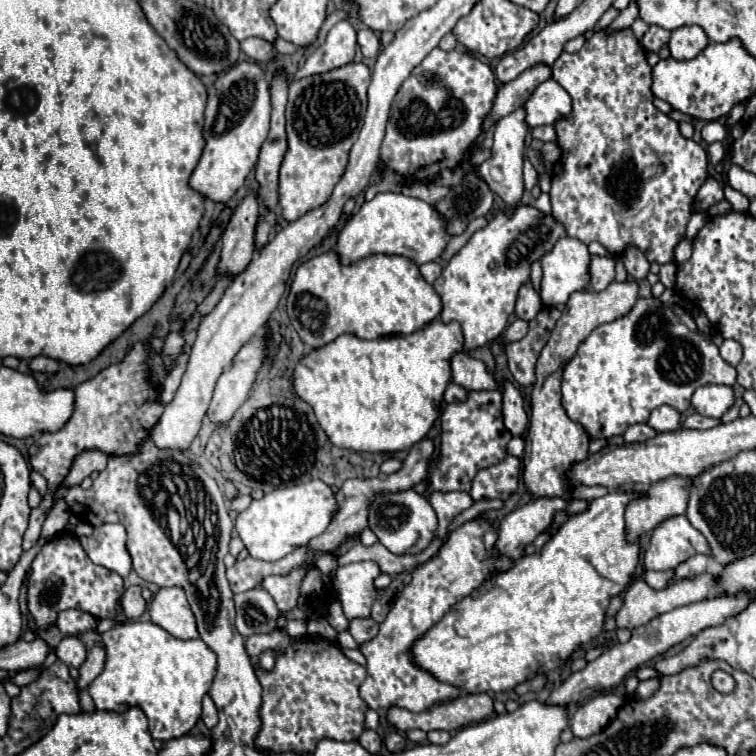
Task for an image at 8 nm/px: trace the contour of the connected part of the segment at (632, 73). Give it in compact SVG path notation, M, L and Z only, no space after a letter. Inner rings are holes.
M600 29L600 31L594 31L594 35L584 43L584 47L576 53L562 53L554 65L552 65L552 79L556 83L560 83L568 95L572 97L572 113L560 121L556 121L554 129L556 129L556 145L560 147L562 151L562 157L560 157L560 165L562 165L562 171L556 173L552 177L552 189L550 189L550 199L552 199L552 215L566 225L566 231L568 231L568 237L574 237L574 239L580 239L582 243L592 243L592 241L598 241L600 245L606 247L608 253L612 255L622 255L628 247L638 247L644 255L648 255L648 261L650 263L658 263L658 265L664 265L664 263L674 263L674 249L676 245L684 239L686 235L686 225L688 225L688 219L692 215L692 203L694 203L694 197L700 189L700 185L706 181L708 177L708 157L706 157L706 151L702 149L702 145L698 145L696 141L692 139L686 139L682 137L680 129L678 129L678 123L674 119L670 119L668 115L664 115L660 109L654 107L652 99L652 91L650 91L650 85L652 85L652 75L650 75L652 67L648 65L646 61L646 53L644 49L640 47L638 39L634 37L632 29L620 29L620 31L614 31L614 33L608 33L606 29Z

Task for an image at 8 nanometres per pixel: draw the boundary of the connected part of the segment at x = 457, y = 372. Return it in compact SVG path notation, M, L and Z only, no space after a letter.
M464 351L452 355L450 369L452 369L452 381L462 385L468 391L488 391L498 387L494 377L486 371L484 363L478 359L472 359Z

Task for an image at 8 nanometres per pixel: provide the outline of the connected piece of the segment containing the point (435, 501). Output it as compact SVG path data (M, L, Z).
M456 491L456 493L432 493L428 501L438 515L438 537L442 539L442 543L446 543L446 539L448 539L450 521L474 505L472 497L468 493L460 493L460 491Z

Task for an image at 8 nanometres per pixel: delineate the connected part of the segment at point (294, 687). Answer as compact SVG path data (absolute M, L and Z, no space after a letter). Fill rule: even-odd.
M280 629L266 635L248 637L246 651L256 667L258 655L264 649L286 647L286 653L278 659L274 671L258 671L258 681L264 689L264 701L260 707L262 731L256 737L256 747L270 753L312 753L322 739L356 741L364 731L364 713L368 705L360 699L358 687L366 677L366 667L346 659L334 643L320 637L304 637L296 643L288 641L288 635Z

